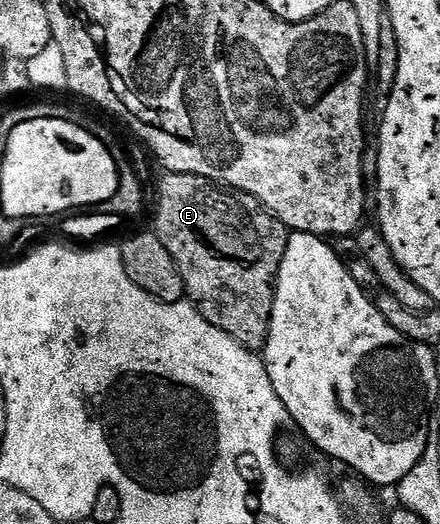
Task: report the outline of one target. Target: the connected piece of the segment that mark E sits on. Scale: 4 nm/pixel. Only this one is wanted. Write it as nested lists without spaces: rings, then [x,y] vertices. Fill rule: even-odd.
[[[197,174],[163,175],[160,182],[160,207],[156,210],[156,226],[168,250],[176,257],[176,262],[184,271],[186,286],[200,297],[199,305],[208,321],[215,322],[226,334],[244,343],[256,352],[267,346],[272,332],[272,306],[276,303],[276,278],[280,275],[280,265],[286,256],[288,240],[272,240],[274,230],[284,227],[284,223],[263,206],[259,198],[241,190],[231,189],[211,178]]]

